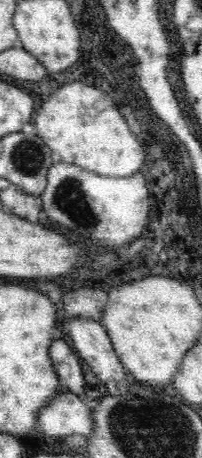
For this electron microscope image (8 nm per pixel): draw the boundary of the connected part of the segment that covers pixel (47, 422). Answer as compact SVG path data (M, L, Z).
M66 386L58 400L54 400L40 414L42 435L66 437L81 434L92 436L96 432L94 409L88 405L83 396L71 392Z

